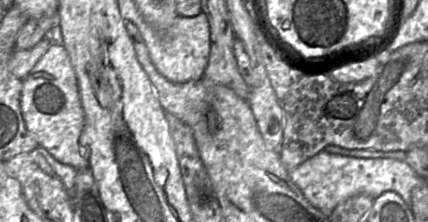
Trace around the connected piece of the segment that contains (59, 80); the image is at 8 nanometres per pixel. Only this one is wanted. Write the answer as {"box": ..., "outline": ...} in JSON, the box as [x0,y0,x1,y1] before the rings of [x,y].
{"box":[20,43,89,170],"outline":[[[51,43],[47,52],[22,79],[20,107],[26,129],[36,138],[40,147],[60,163],[76,170],[89,167],[86,150],[80,145],[85,122],[84,111],[76,74],[63,45]]]}

